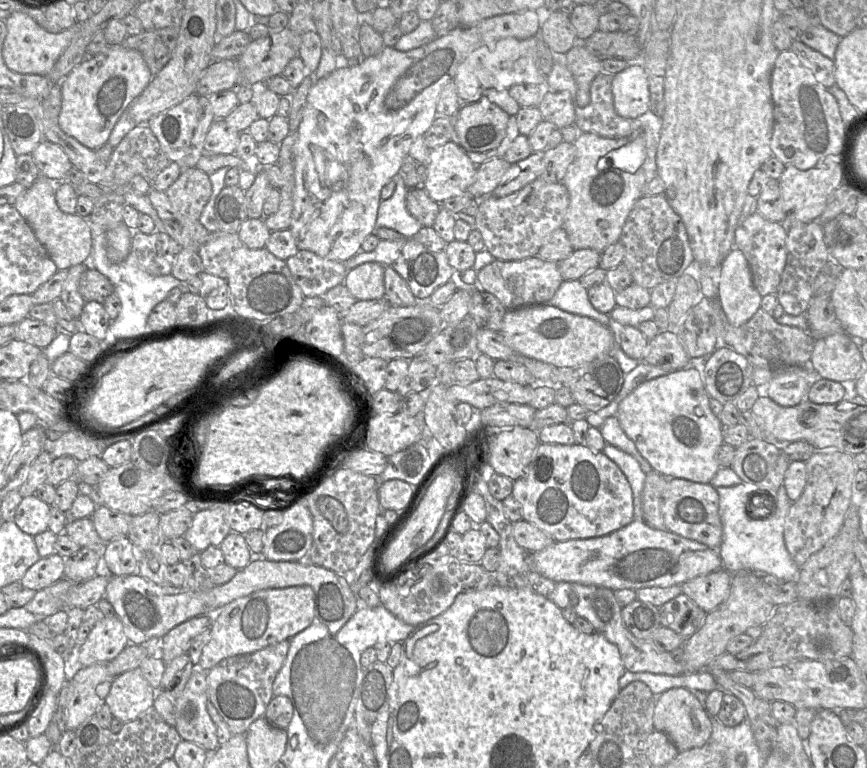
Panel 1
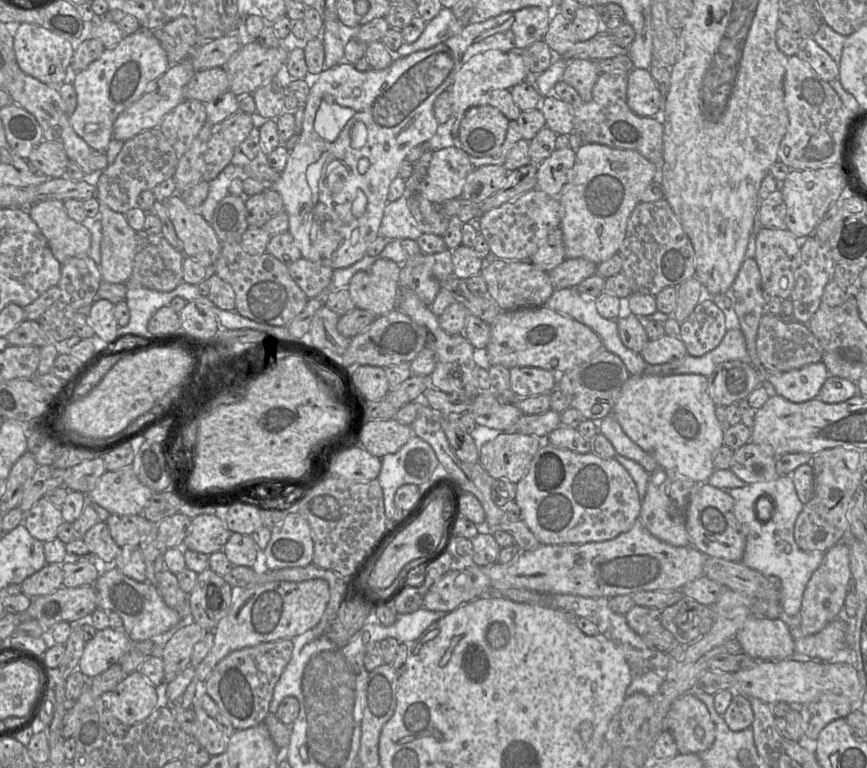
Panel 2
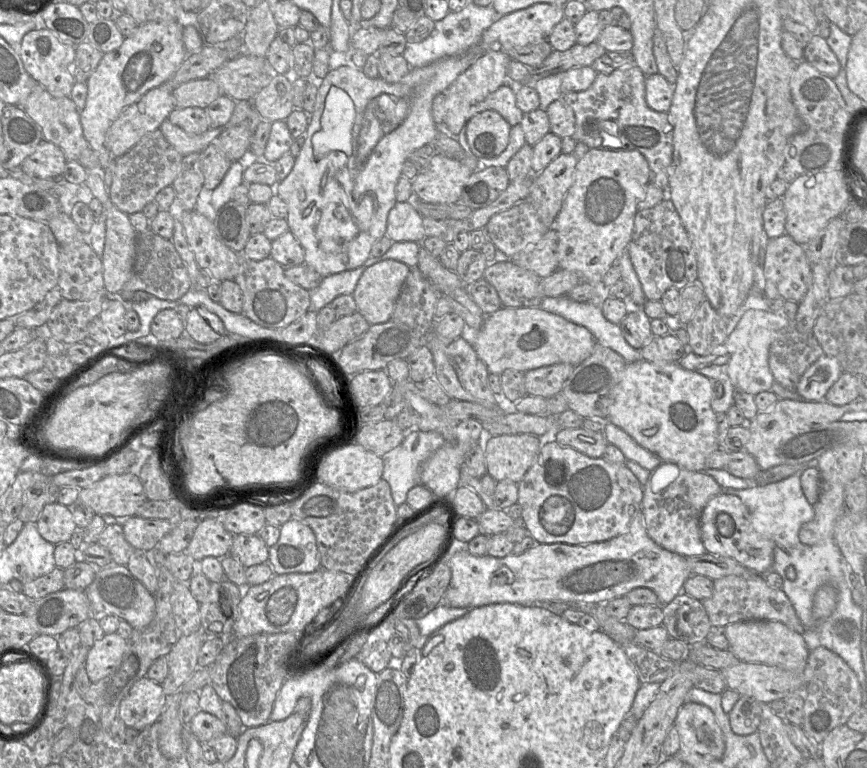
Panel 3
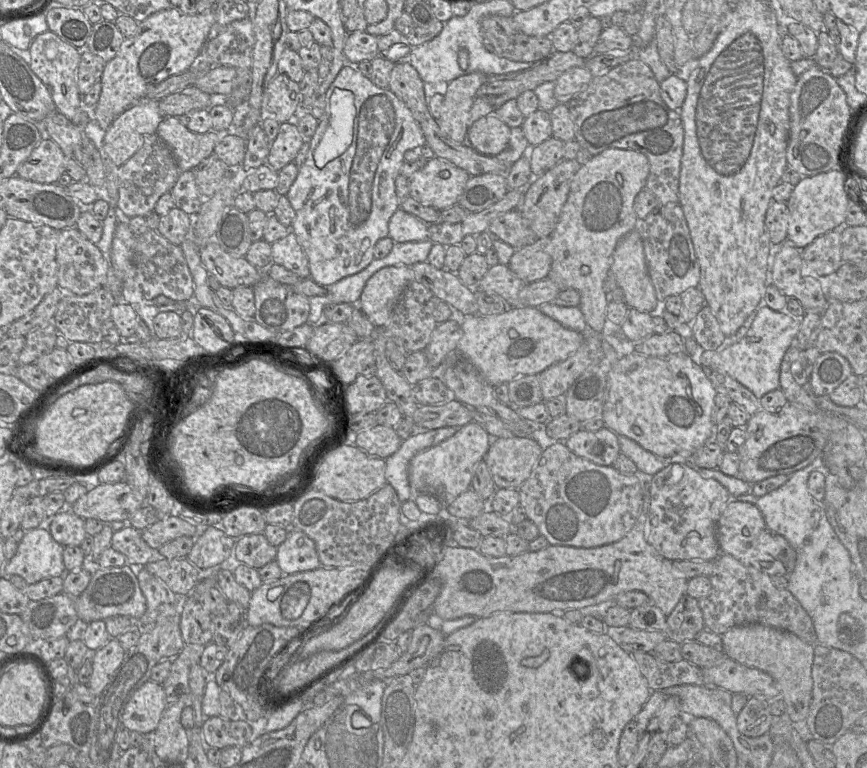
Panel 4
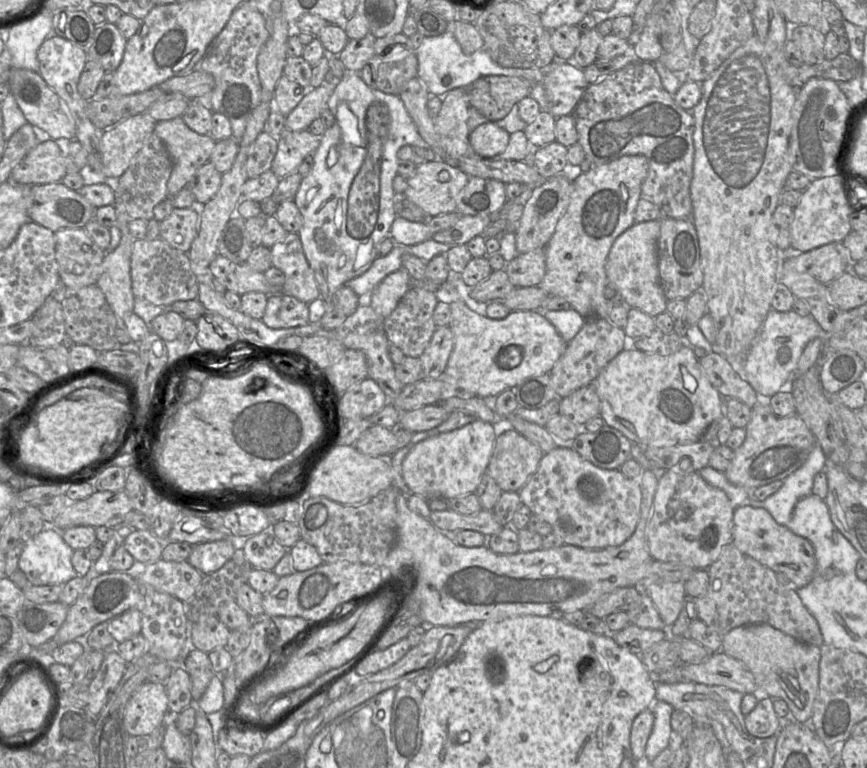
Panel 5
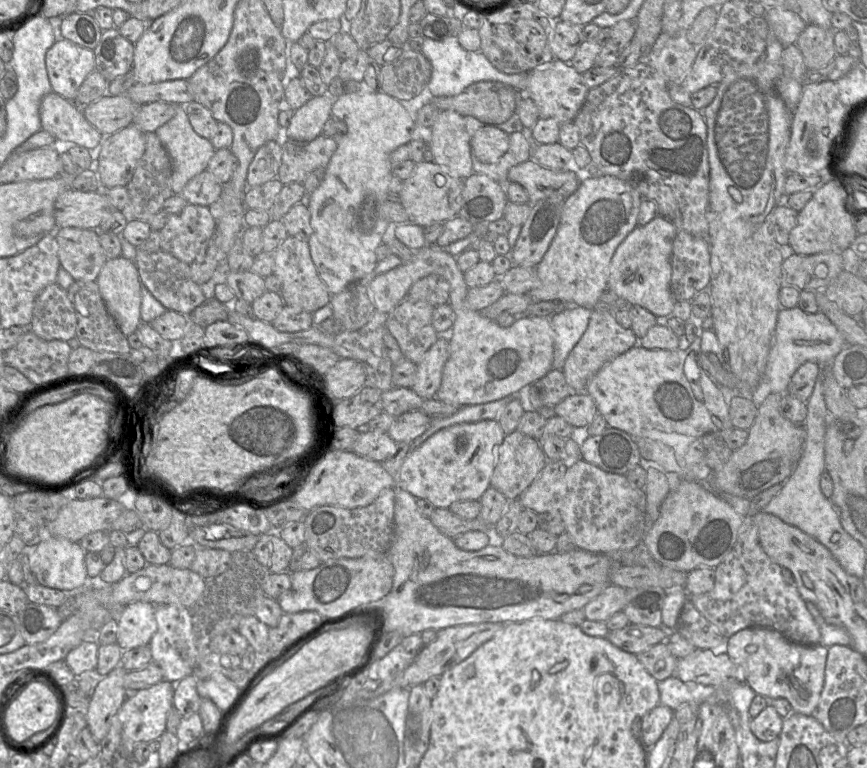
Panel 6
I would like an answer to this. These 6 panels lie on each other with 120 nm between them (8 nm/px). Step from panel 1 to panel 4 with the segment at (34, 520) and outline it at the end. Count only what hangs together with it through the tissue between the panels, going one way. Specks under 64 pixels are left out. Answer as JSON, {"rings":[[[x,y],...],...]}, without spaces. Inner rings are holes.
{"rings":[[[69,508],[51,519],[49,531],[55,541],[63,547],[80,546],[88,535],[85,530],[85,519],[74,514]]]}

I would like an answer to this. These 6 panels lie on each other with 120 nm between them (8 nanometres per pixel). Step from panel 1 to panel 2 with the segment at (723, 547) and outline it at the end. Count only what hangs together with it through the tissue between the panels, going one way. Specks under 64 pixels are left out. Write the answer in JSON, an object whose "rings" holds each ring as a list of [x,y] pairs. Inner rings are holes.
{"rings":[[[791,475],[722,490],[733,498],[734,515],[745,534],[741,562],[764,576],[777,576],[781,580],[780,605],[783,613],[788,617],[798,617],[805,587],[820,566],[825,552],[803,551],[795,542],[794,524],[804,504],[797,495]]]}

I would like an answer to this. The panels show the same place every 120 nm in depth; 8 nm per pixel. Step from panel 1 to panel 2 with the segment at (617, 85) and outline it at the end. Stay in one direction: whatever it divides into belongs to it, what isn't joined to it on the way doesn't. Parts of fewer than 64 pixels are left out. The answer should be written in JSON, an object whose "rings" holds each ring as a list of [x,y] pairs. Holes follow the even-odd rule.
{"rings":[[[634,68],[627,76],[627,104],[634,113],[653,117],[663,110],[664,99],[648,69]]]}

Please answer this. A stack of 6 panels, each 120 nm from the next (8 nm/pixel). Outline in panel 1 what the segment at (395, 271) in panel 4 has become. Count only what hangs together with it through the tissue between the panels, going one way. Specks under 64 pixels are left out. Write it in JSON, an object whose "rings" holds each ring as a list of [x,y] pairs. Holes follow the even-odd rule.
{"rings":[[[366,262],[347,271],[343,284],[356,300],[384,298],[385,266],[377,262]]]}

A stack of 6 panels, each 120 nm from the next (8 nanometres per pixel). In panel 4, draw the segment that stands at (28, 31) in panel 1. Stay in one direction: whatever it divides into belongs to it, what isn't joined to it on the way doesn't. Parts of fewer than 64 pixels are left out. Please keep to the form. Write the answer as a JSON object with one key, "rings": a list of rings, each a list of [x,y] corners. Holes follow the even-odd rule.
{"rings":[[[52,31],[37,35],[26,52],[27,63],[32,72],[49,88],[56,110],[76,125],[84,125],[92,120],[92,110],[83,104],[77,87],[77,68],[81,50],[63,41]]]}

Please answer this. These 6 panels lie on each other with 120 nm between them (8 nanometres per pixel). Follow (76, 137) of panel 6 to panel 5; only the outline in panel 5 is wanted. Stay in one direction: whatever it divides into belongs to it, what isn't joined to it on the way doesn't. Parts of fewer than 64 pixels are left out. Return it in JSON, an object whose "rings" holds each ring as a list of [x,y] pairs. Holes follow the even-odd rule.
{"rings":[[[7,67],[7,80],[10,92],[23,112],[27,122],[45,138],[76,139],[75,121],[64,101],[51,89],[36,71]]]}

